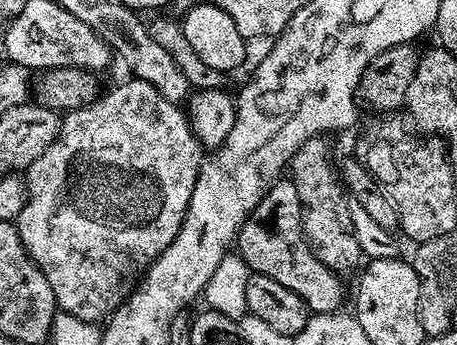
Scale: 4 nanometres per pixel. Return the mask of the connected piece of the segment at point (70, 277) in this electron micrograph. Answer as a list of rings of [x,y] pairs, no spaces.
[[[137,79],[129,80],[111,93],[103,92],[96,103],[65,114],[58,126],[56,139],[44,151],[44,155],[33,161],[24,173],[26,188],[30,194],[27,196],[26,206],[20,210],[16,218],[18,234],[24,243],[26,254],[42,272],[44,279],[48,279],[48,287],[52,287],[52,295],[59,310],[76,315],[76,319],[81,321],[105,322],[110,314],[116,312],[126,302],[130,292],[142,280],[147,267],[163,253],[168,243],[172,243],[172,239],[176,239],[180,223],[186,214],[188,199],[192,199],[192,187],[196,187],[198,169],[204,160],[202,144],[194,137],[187,114],[183,110],[181,113],[178,110],[181,108],[175,102],[164,99],[164,95],[156,91],[156,87]]]

